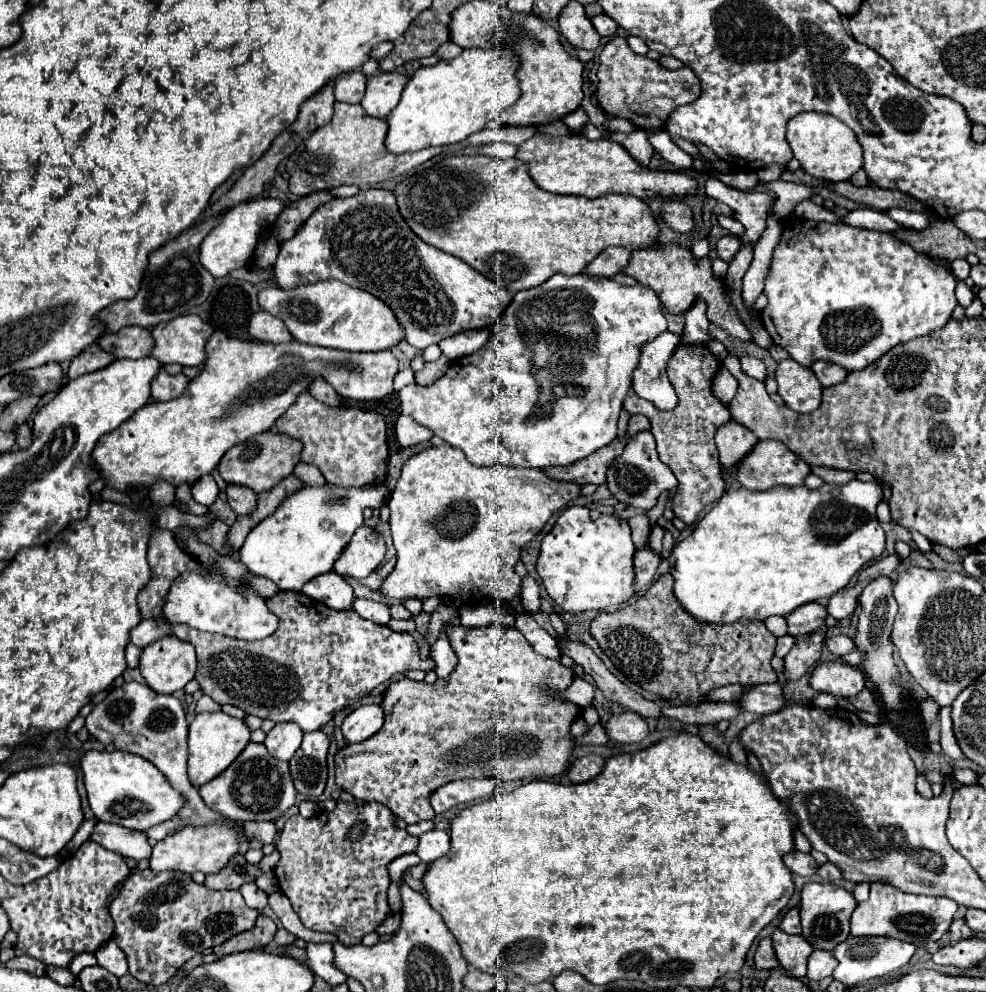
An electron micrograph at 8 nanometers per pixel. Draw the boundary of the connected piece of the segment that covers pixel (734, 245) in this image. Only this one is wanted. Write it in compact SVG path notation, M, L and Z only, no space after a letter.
M734 235L722 237L722 239L718 241L718 245L716 245L718 257L724 259L726 263L730 263L730 261L734 259L734 255L738 253L738 249L740 249L740 241L738 241L738 237L734 237Z

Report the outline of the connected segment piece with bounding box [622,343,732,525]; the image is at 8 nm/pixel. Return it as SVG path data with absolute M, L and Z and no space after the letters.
M680 343L678 349L668 359L668 365L666 365L668 379L674 385L676 395L678 395L678 405L674 409L670 409L670 411L660 411L660 409L656 409L648 401L634 401L632 393L626 395L624 403L622 403L622 409L628 415L640 413L640 415L646 415L650 419L650 431L656 437L660 461L666 463L672 469L672 473L676 475L676 479L678 479L678 487L676 487L676 493L672 497L672 511L686 525L692 525L696 521L698 513L706 505L710 505L712 501L718 501L722 497L724 489L726 489L726 481L722 479L722 467L720 467L716 445L714 445L714 433L716 433L716 429L720 425L732 421L732 415L730 415L728 407L720 399L716 399L714 393L712 393L712 379L714 379L714 375L716 375L718 369L720 369L720 359L716 355L712 355L712 351L708 349L708 345L682 345Z

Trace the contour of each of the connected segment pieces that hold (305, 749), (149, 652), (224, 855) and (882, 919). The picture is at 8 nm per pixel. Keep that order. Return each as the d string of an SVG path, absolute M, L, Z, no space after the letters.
M322 731L304 733L302 745L290 759L290 775L298 793L320 797L326 787L326 753L330 739Z
M166 635L142 649L138 669L156 693L174 693L194 679L196 653L190 643Z
M208 825L208 827L182 827L176 833L168 835L166 839L158 841L150 855L150 869L154 873L160 871L180 871L180 873L216 873L220 871L228 859L238 851L238 837L234 829L228 829L226 825Z
M870 883L870 899L858 903L850 919L850 931L854 937L884 935L894 939L912 941L914 945L924 945L924 941L938 941L950 927L956 913L956 903L944 897L908 895L886 883Z

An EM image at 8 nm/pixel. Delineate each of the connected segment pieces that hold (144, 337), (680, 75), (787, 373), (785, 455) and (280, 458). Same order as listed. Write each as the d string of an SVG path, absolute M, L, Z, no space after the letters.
M138 325L122 327L116 333L104 333L98 343L116 359L142 359L154 349L154 337L150 329Z
M612 37L600 53L596 97L600 107L612 117L624 117L640 129L664 127L676 105L686 105L700 95L700 81L688 67L668 71L646 55L636 55L624 37Z
M794 359L780 361L776 369L776 381L778 393L786 407L796 413L812 413L818 409L822 399L822 385L808 367L802 367Z
M760 441L736 467L738 481L750 491L766 491L778 485L804 485L810 467L780 441Z
M264 431L264 433L258 433L250 439L246 439L244 443L238 443L232 449L228 449L224 453L224 457L220 459L218 473L222 475L222 479L226 483L250 487L256 493L270 491L274 485L278 485L284 477L288 477L294 471L294 467L300 461L300 451L302 451L300 441L296 441L288 435L276 433L276 431Z

